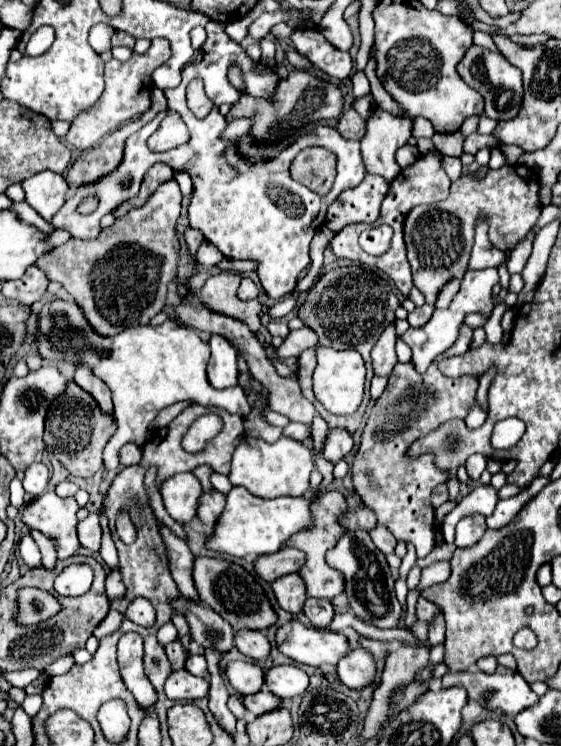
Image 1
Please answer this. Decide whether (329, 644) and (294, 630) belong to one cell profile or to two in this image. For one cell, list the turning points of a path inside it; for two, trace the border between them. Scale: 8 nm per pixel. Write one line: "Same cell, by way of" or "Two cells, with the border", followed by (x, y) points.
Same cell, by way of (313, 638)

